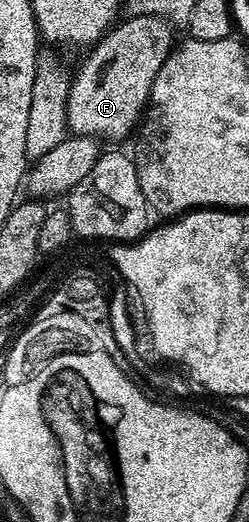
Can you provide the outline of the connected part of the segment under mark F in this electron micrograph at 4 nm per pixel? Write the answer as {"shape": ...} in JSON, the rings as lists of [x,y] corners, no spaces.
{"shape":[[[128,16],[117,21],[95,46],[67,83],[68,129],[87,138],[124,138],[137,129],[154,88],[158,68],[174,48],[173,27],[164,18]]]}

